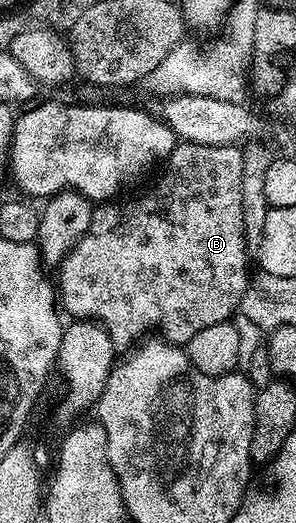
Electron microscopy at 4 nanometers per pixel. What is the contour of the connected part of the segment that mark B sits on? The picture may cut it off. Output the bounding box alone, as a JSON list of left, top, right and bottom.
[55,142,251,349]

